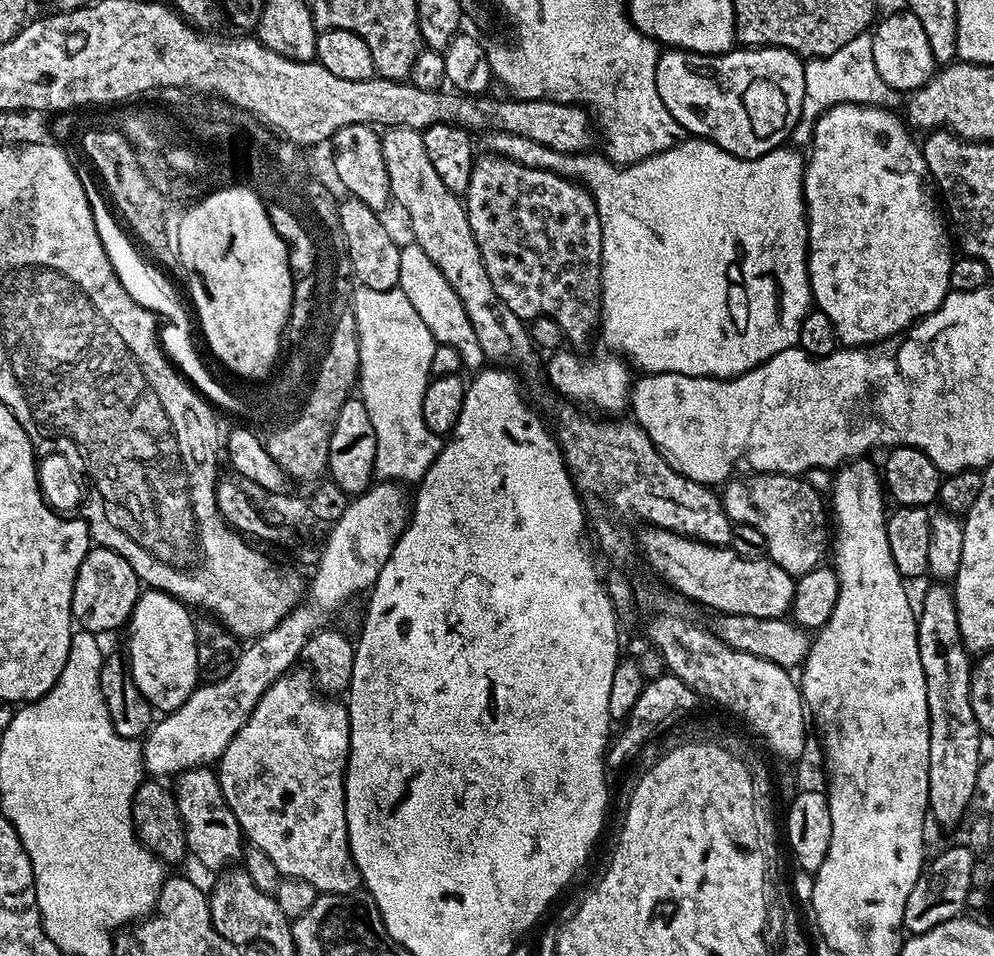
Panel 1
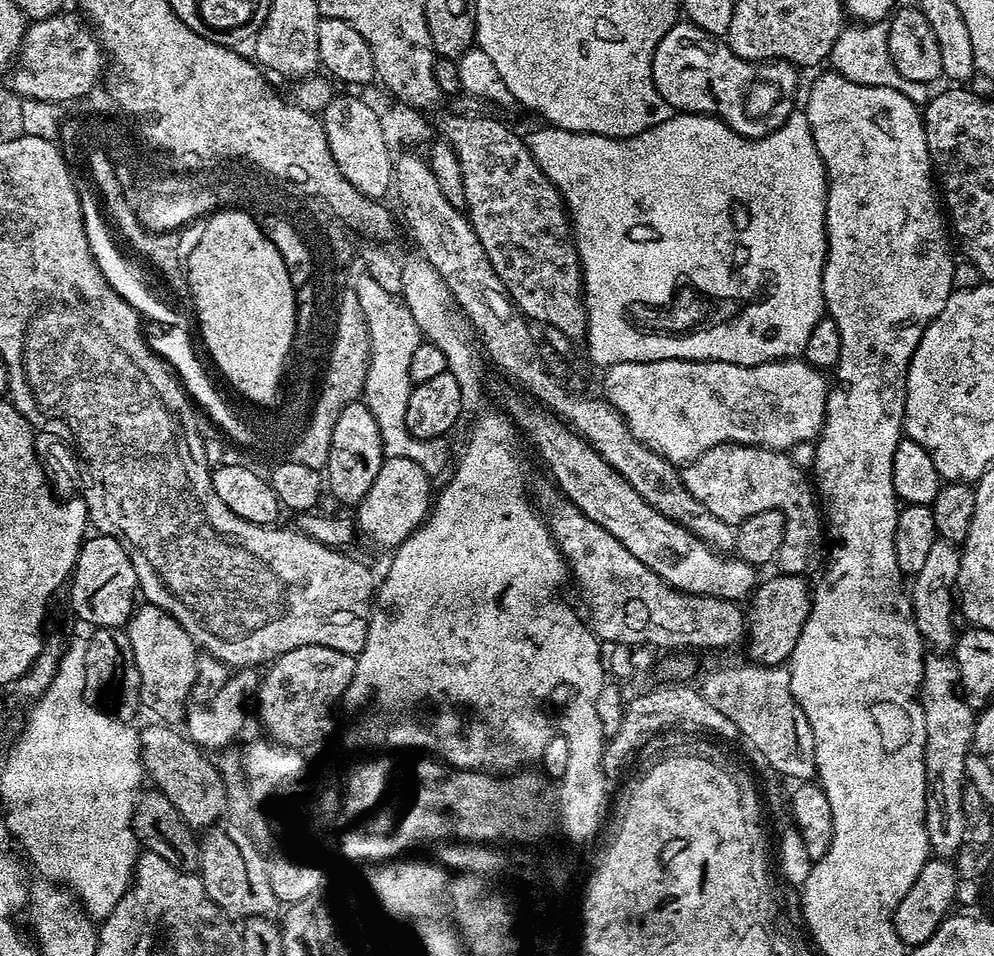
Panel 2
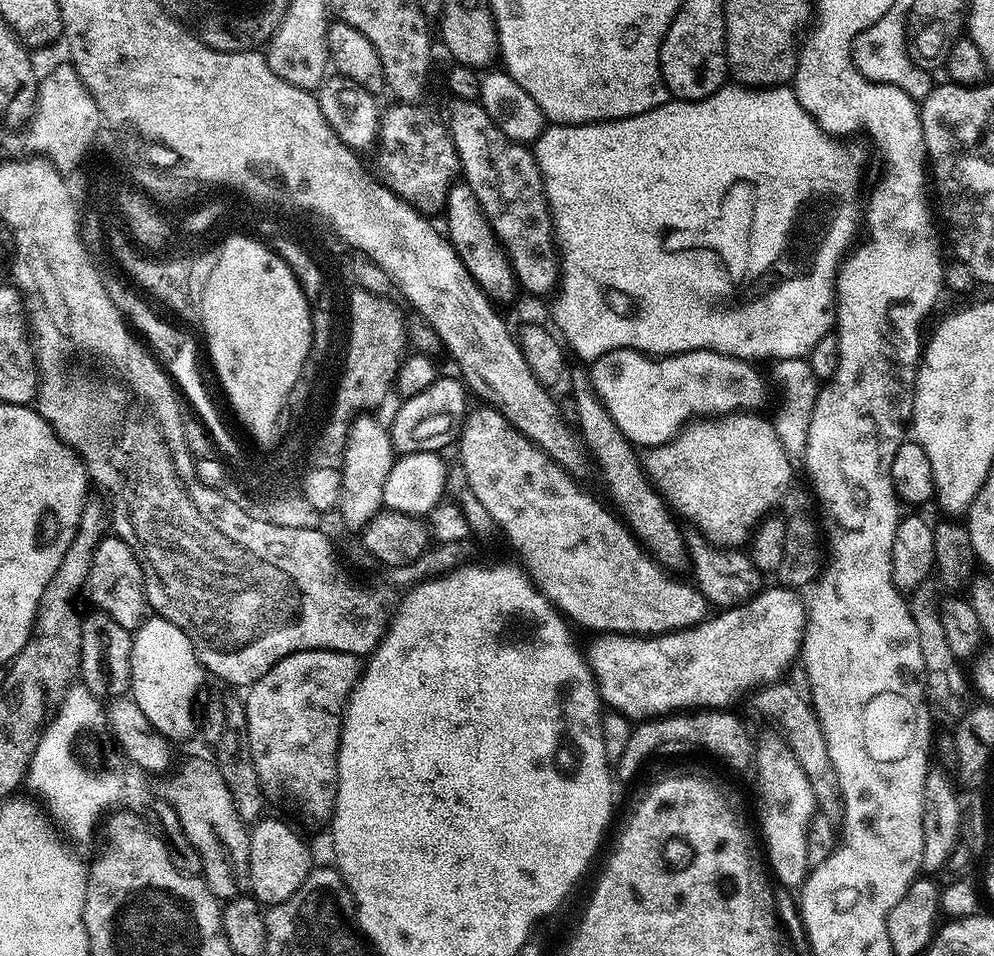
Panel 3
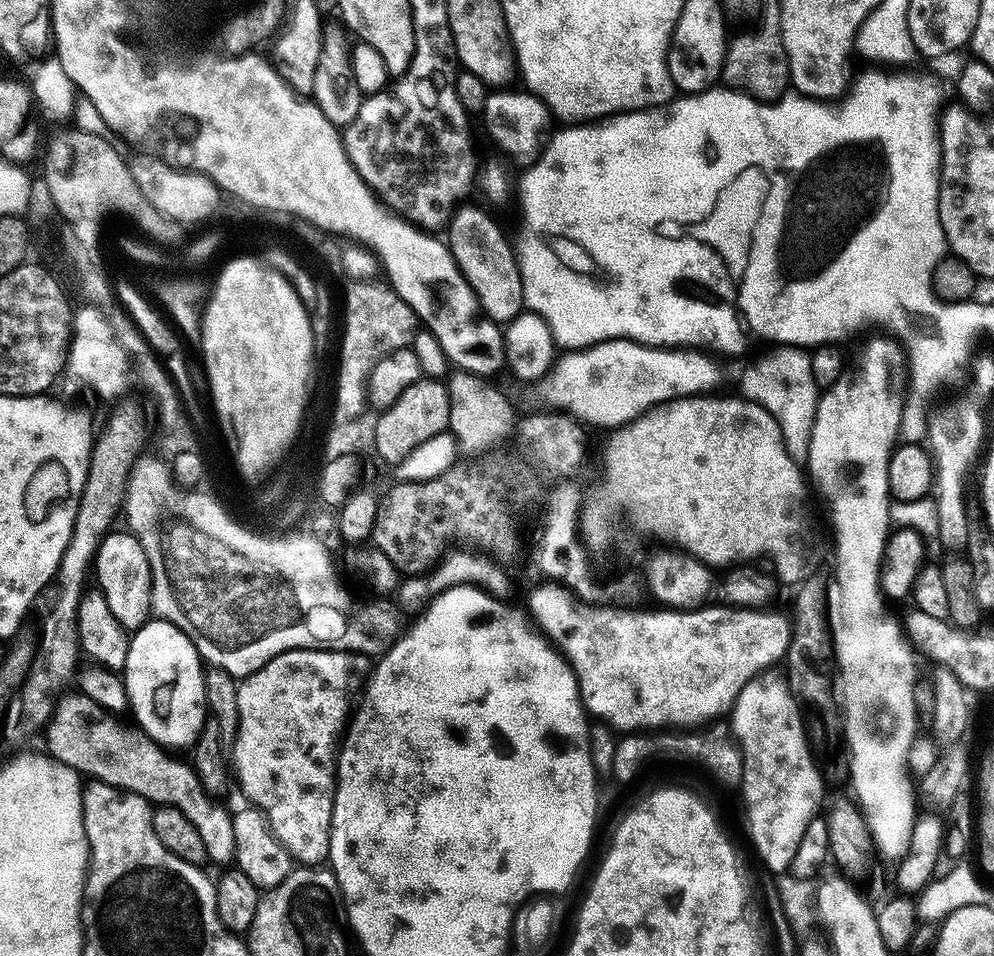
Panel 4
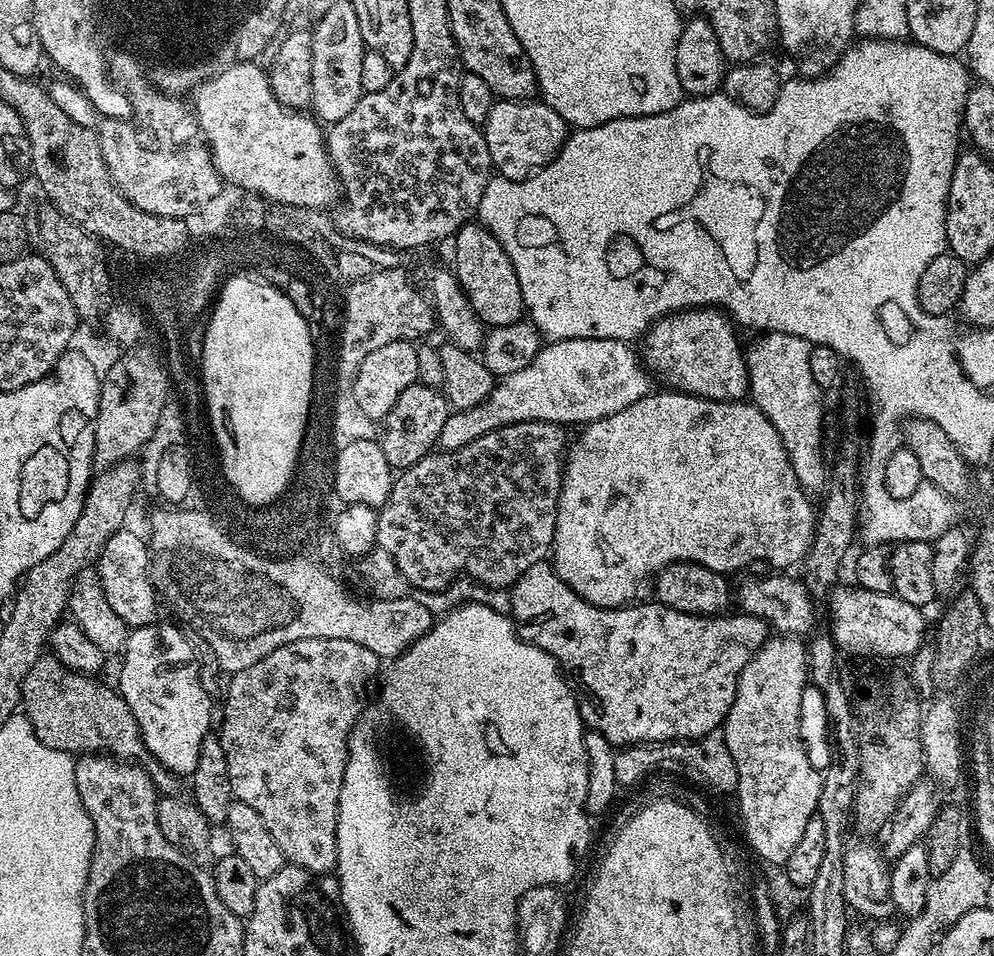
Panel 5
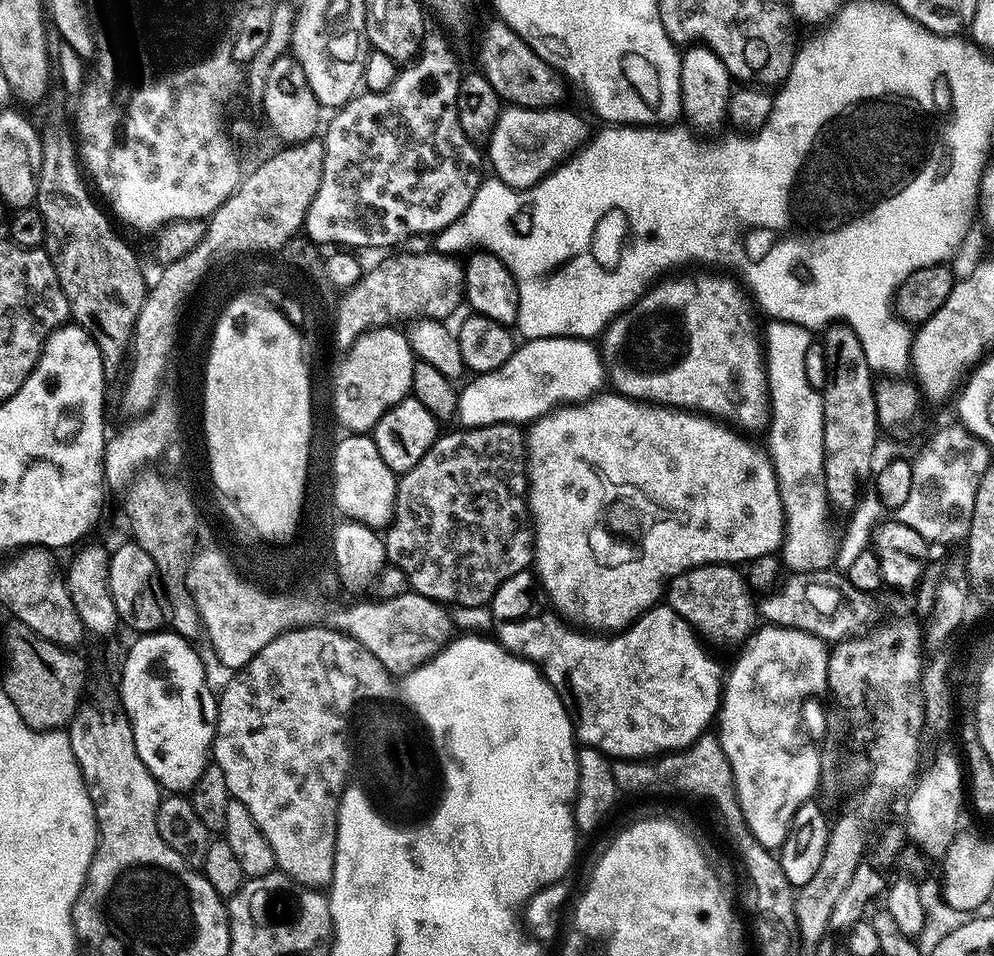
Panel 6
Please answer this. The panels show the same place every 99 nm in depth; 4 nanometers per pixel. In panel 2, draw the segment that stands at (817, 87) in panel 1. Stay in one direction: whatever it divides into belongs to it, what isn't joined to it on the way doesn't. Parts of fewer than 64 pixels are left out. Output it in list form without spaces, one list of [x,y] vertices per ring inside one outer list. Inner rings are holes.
[[[864,22],[859,26],[845,27],[832,47],[831,67],[855,84],[867,84],[869,88],[898,89],[917,106],[926,106],[932,94],[929,85],[920,81],[909,81],[898,72],[891,60],[887,44],[889,25],[884,22]],[[856,27],[856,28],[852,28]]]

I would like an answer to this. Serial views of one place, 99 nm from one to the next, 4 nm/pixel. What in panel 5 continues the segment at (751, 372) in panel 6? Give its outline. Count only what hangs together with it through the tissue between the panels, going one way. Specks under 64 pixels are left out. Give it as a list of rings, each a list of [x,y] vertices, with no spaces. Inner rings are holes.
[[[719,307],[690,308],[682,312],[672,312],[655,320],[651,328],[644,333],[642,343],[642,363],[653,377],[661,376],[669,389],[686,392],[690,396],[700,396],[703,400],[743,401],[748,391],[748,361],[745,349],[740,348],[736,337],[737,329],[733,321]]]

